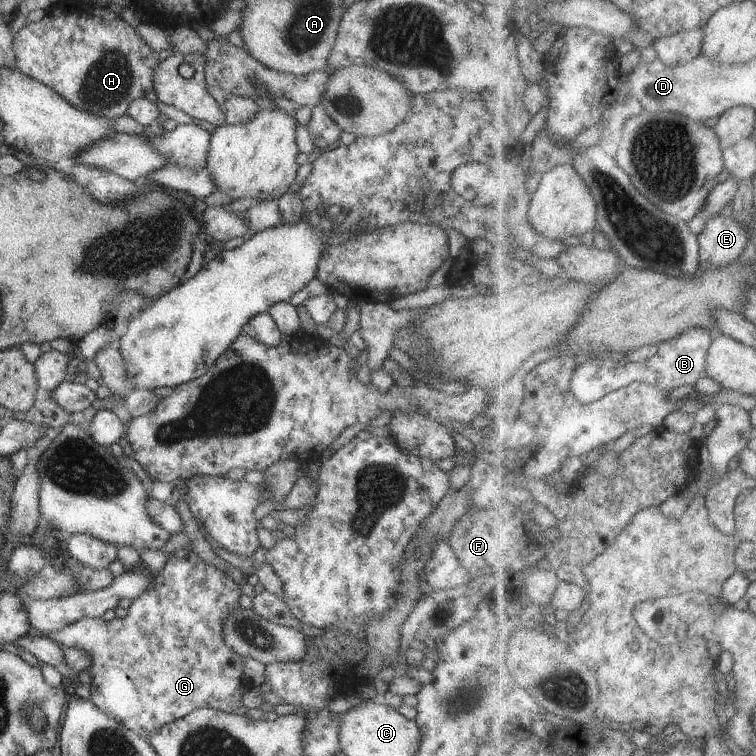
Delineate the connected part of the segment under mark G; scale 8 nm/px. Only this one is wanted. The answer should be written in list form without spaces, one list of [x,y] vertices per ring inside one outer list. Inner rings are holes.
[[[184,546],[180,550],[174,550],[167,557],[164,568],[152,580],[152,588],[148,588],[148,592],[144,592],[144,594],[141,594],[133,600],[124,618],[114,617],[110,621],[105,621],[102,617],[84,617],[78,620],[78,622],[74,622],[74,624],[68,624],[68,626],[61,628],[60,632],[44,634],[63,648],[75,648],[81,650],[84,654],[88,654],[90,666],[86,668],[85,679],[90,683],[91,701],[104,714],[112,716],[114,720],[117,720],[120,724],[123,724],[126,728],[129,728],[132,732],[135,732],[139,737],[143,737],[147,741],[150,736],[154,736],[166,724],[170,724],[170,722],[174,722],[174,720],[178,720],[196,709],[210,707],[227,713],[245,715],[249,708],[243,703],[243,695],[253,687],[253,682],[247,679],[244,674],[246,658],[240,656],[240,654],[236,654],[226,644],[224,636],[222,636],[222,627],[224,626],[226,616],[232,610],[240,607],[239,600],[243,594],[240,590],[241,586],[236,584],[230,575],[220,571],[214,565],[206,563],[198,554],[192,551],[190,546]]]

